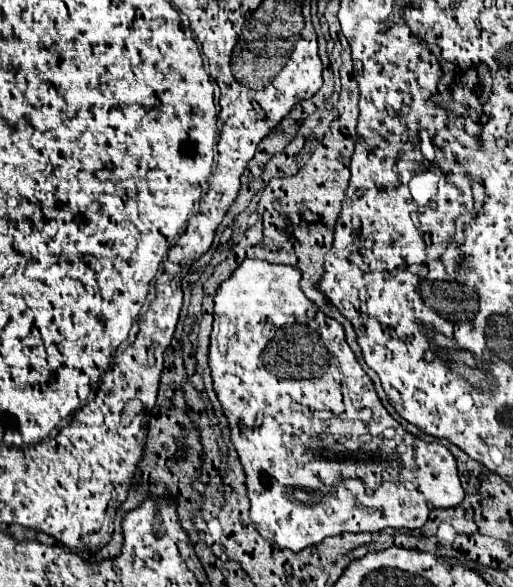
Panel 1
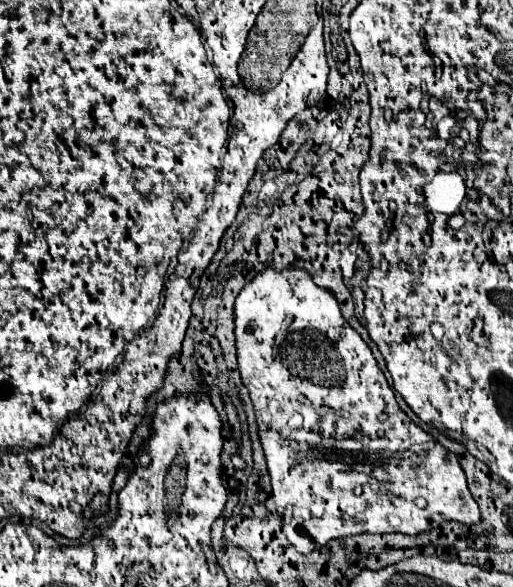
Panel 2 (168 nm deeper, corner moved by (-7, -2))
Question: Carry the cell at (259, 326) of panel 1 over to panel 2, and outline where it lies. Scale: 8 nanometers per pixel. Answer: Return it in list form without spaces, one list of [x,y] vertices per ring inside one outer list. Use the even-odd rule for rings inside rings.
[[[264,269],[238,295],[234,315],[236,315],[238,367],[240,367],[242,381],[248,387],[250,399],[252,399],[254,409],[256,409],[256,421],[260,427],[260,439],[262,439],[262,447],[264,447],[264,455],[266,455],[266,463],[268,463],[268,473],[272,477],[272,493],[274,493],[276,509],[284,519],[286,537],[292,541],[292,545],[300,553],[310,553],[318,547],[324,547],[330,539],[348,537],[348,535],[360,535],[360,533],[418,535],[422,531],[430,531],[434,527],[440,527],[444,521],[458,521],[464,525],[474,525],[480,521],[480,509],[468,491],[466,475],[460,469],[458,457],[454,453],[450,453],[446,447],[442,447],[432,435],[428,435],[416,423],[412,423],[410,417],[400,409],[400,405],[396,403],[394,391],[390,389],[384,373],[380,371],[370,347],[352,329],[352,325],[348,325],[348,321],[344,319],[344,315],[340,311],[336,297],[332,293],[328,293],[328,289],[318,287],[304,269],[284,269],[284,271]],[[294,415],[302,417],[300,431],[290,425],[290,419]]]

